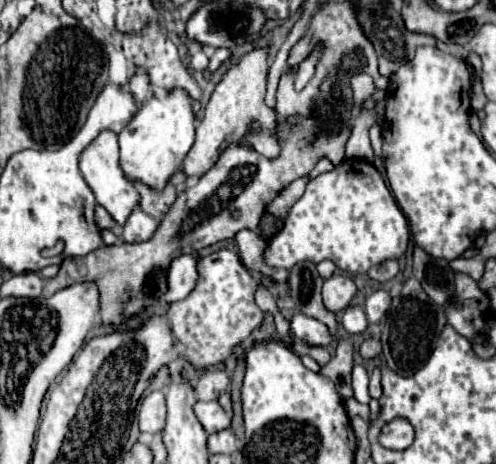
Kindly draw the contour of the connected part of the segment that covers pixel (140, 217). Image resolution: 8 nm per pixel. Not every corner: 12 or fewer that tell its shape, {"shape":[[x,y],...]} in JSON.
{"shape":[[141,209],[123,227],[127,243],[147,241],[159,221]]}

